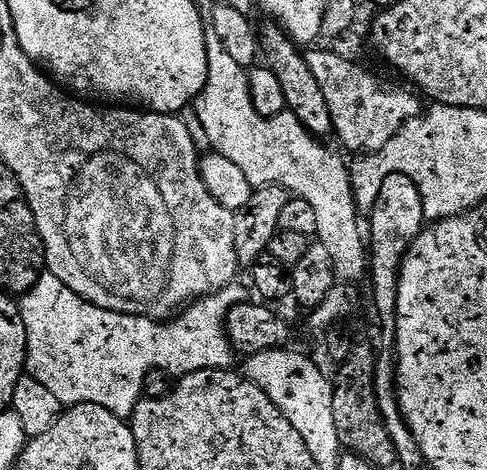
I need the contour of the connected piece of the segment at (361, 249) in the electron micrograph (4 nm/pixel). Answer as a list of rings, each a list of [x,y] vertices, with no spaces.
[[[216,55],[207,56],[207,84],[193,104],[200,129],[218,154],[229,157],[245,173],[252,188],[283,187],[294,198],[309,201],[313,213],[317,213],[315,235],[333,257],[336,280],[358,284],[358,279],[369,271],[369,247],[364,232],[359,232],[361,211],[351,188],[348,164],[343,164],[337,152],[322,147],[322,142],[304,129],[292,111],[283,109],[272,119],[262,119],[251,100],[248,72],[237,61]]]

